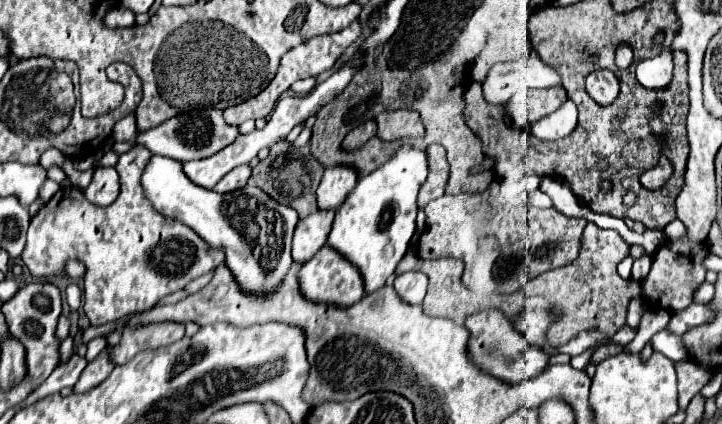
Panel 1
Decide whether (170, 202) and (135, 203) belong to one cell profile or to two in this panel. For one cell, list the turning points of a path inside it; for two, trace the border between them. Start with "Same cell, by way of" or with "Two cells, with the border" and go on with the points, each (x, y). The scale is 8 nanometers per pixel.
Two cells, with the border (150, 154), (141, 177), (141, 185), (145, 197), (150, 201), (152, 208), (162, 214), (162, 216), (179, 220), (182, 224), (189, 226), (207, 243)

